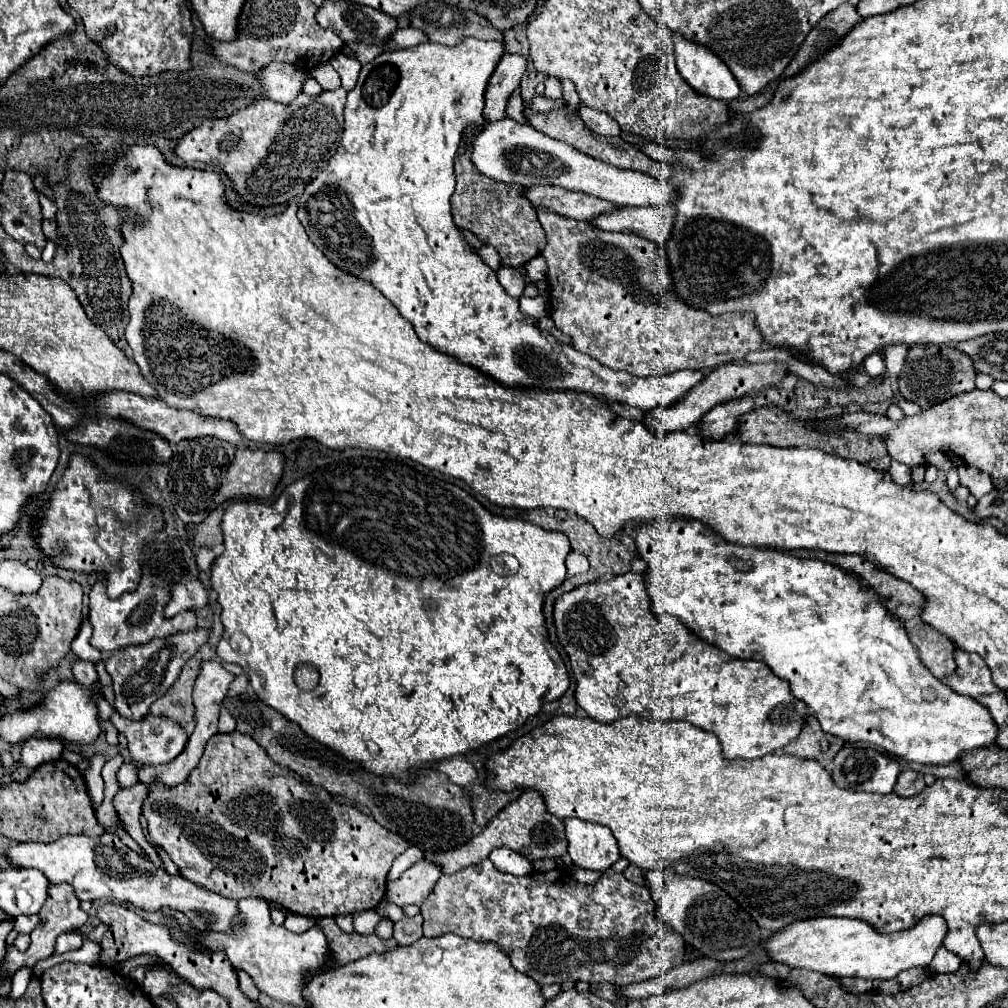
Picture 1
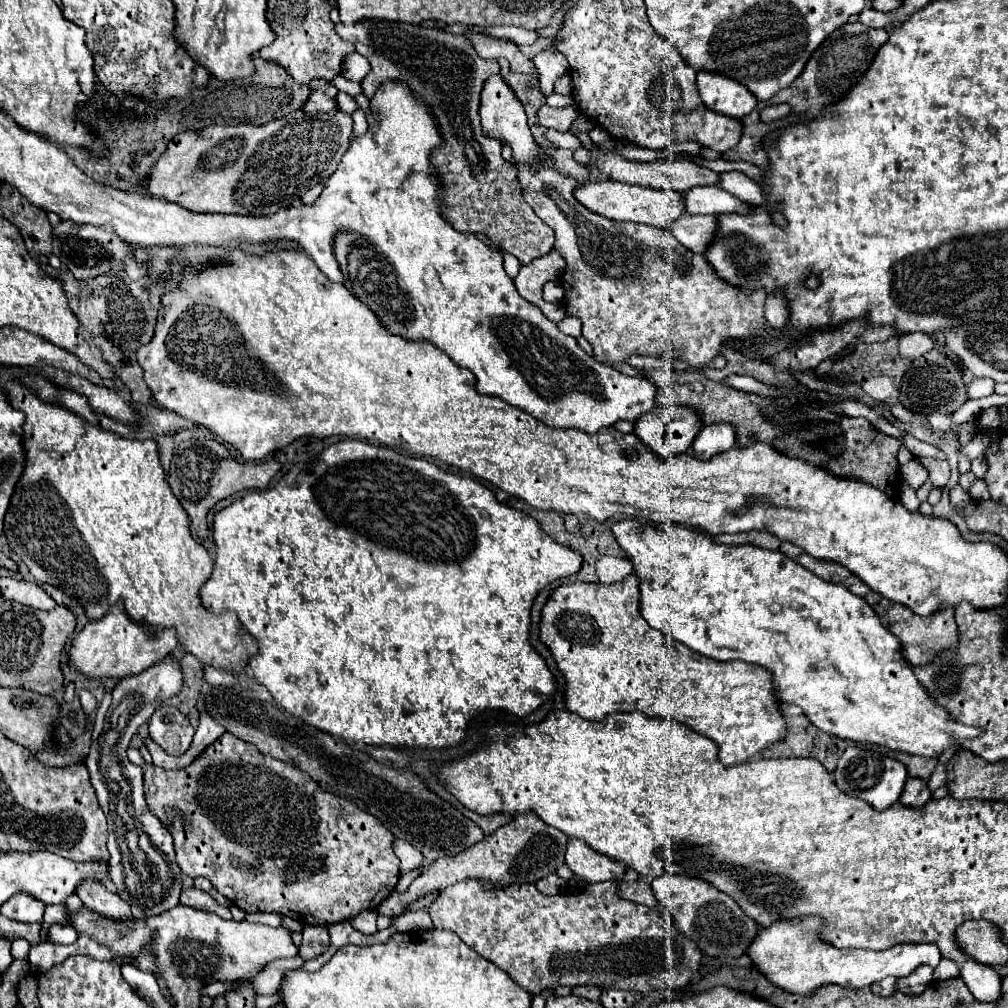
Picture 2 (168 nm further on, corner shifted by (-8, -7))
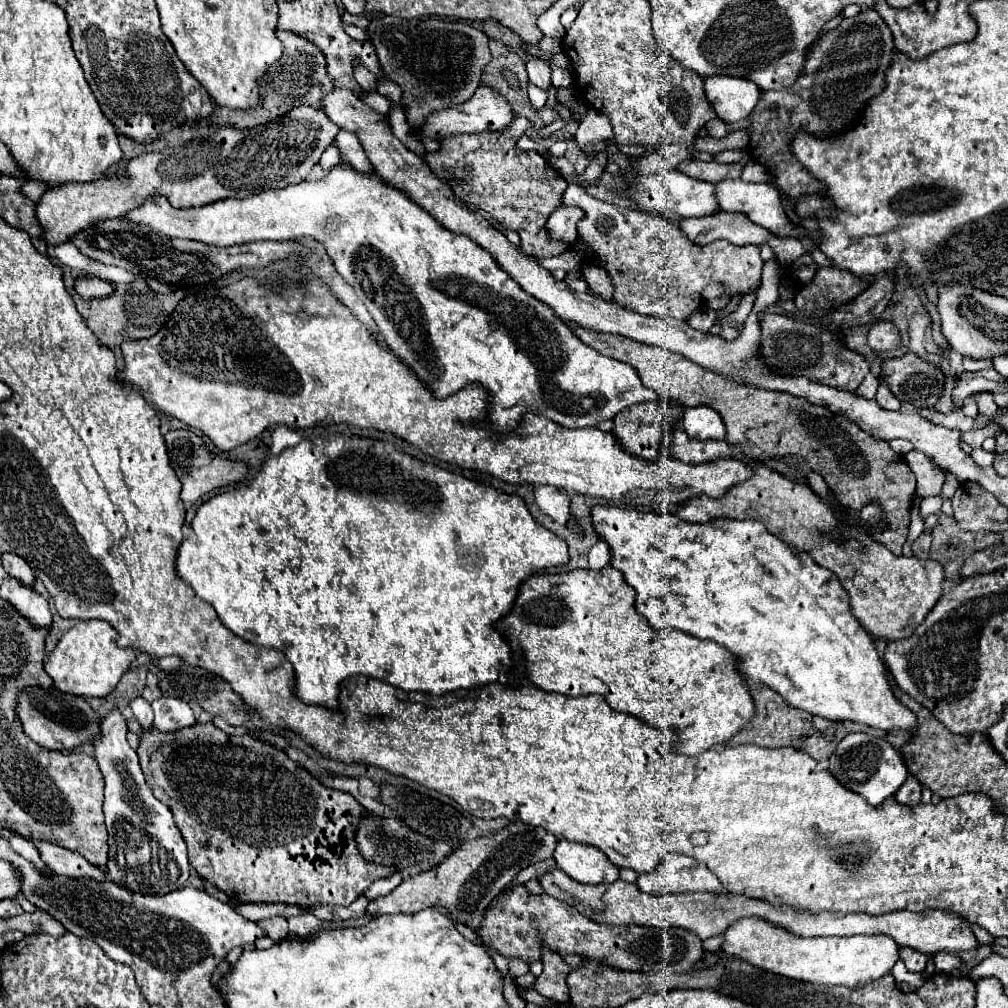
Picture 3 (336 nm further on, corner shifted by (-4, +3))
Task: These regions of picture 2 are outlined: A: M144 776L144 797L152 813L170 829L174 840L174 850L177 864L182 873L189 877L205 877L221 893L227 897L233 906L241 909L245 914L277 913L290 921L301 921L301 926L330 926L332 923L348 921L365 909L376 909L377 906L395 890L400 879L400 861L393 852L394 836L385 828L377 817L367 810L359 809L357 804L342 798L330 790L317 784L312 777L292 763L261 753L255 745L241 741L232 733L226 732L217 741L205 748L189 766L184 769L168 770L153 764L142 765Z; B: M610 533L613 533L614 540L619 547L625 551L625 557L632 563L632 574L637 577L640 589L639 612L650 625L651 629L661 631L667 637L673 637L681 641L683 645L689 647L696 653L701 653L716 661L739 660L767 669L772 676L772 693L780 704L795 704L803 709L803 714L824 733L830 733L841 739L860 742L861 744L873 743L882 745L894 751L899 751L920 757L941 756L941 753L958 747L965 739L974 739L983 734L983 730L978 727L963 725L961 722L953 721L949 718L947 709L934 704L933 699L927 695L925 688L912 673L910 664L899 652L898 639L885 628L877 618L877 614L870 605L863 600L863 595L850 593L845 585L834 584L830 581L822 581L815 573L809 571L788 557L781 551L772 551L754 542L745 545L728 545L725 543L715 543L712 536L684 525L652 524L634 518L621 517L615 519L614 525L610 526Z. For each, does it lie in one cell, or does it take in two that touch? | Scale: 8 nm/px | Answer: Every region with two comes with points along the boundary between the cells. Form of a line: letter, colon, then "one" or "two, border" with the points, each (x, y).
A: one
B: one

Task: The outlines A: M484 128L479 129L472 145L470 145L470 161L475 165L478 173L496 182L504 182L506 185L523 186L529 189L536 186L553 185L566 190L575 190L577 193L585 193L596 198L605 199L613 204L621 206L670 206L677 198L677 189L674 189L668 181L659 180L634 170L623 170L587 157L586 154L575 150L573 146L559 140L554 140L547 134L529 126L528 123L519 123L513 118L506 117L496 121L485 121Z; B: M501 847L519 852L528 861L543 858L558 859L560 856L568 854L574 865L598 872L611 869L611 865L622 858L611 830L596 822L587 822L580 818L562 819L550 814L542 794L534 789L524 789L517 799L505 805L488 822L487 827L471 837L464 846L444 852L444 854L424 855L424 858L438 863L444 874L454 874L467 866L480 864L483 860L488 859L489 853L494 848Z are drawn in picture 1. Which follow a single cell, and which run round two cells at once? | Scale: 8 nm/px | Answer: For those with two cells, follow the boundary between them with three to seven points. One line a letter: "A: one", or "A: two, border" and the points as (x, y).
A: one
B: two, border (564, 819), (565, 836), (567, 853)

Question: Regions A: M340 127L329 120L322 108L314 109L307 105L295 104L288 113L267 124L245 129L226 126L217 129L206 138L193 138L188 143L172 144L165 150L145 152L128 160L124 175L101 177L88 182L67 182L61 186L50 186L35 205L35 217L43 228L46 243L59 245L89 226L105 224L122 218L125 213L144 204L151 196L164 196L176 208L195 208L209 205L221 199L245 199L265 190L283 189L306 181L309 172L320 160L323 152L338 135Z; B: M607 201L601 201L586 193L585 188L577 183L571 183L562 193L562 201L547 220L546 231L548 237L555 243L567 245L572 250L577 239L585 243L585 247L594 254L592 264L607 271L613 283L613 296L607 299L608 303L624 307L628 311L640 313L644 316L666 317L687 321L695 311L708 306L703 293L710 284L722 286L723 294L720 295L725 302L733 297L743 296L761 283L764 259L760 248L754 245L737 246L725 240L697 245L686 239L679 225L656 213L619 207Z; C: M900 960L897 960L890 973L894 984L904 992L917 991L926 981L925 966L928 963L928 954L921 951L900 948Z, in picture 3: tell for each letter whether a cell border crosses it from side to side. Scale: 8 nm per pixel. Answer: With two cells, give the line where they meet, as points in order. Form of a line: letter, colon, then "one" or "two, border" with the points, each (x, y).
A: one
B: two, border (560, 206), (578, 207), (582, 211), (583, 214), (576, 223), (577, 238)
C: two, border (899, 960), (910, 971), (923, 972)

